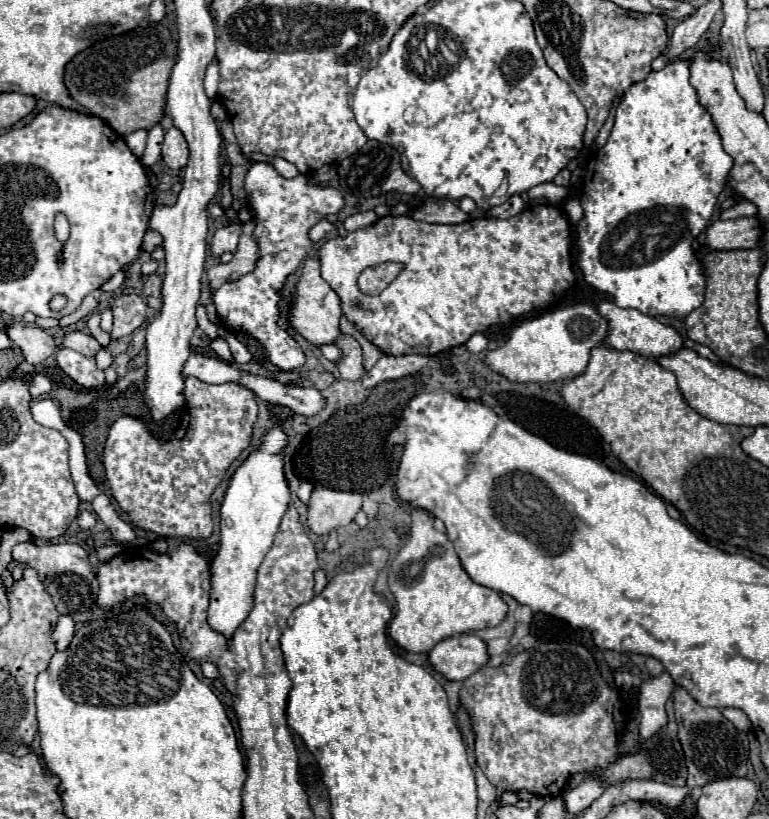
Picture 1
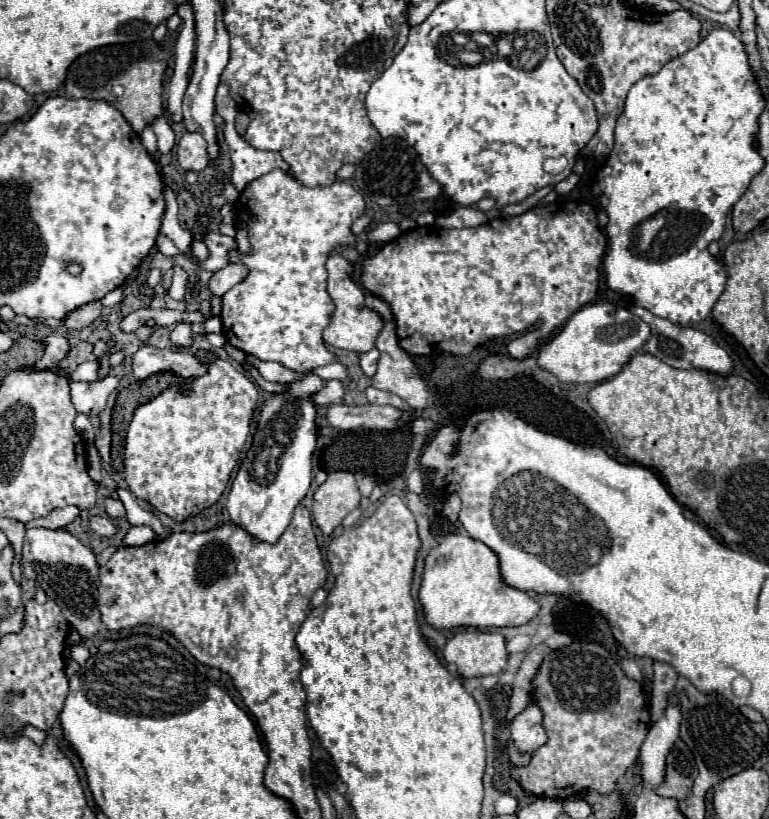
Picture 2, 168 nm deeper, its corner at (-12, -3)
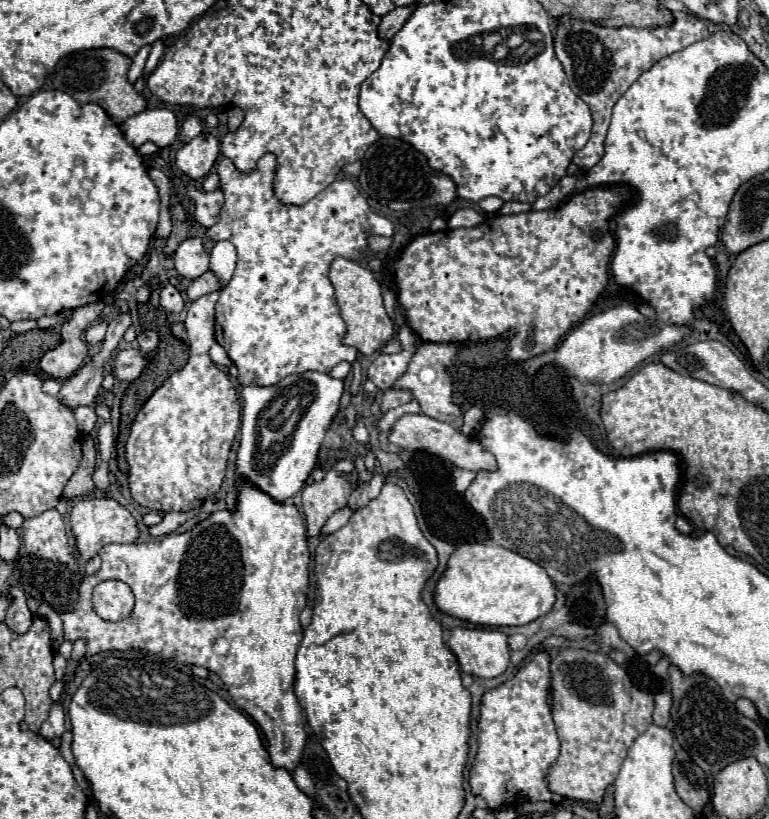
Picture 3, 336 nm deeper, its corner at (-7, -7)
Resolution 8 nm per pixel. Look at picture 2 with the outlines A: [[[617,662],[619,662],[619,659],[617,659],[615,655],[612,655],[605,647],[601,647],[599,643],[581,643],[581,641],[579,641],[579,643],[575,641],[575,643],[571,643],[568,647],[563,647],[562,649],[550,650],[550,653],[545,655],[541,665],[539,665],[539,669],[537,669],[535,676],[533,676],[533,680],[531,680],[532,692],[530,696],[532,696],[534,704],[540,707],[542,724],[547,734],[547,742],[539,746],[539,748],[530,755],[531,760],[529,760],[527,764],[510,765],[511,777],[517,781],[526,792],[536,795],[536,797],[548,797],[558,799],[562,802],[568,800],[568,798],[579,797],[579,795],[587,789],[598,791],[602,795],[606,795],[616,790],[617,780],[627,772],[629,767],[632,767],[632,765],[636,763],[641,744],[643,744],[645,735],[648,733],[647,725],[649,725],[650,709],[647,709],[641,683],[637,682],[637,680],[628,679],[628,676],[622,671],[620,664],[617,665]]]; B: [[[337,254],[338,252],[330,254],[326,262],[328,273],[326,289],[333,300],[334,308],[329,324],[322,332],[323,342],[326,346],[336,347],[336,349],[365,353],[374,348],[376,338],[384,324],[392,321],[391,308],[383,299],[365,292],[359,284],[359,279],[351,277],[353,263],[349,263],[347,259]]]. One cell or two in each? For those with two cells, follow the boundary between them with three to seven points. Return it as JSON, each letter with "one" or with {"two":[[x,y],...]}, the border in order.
{"A":"one","B":{"two":[[365,292],[363,302],[374,310],[384,323]]}}

